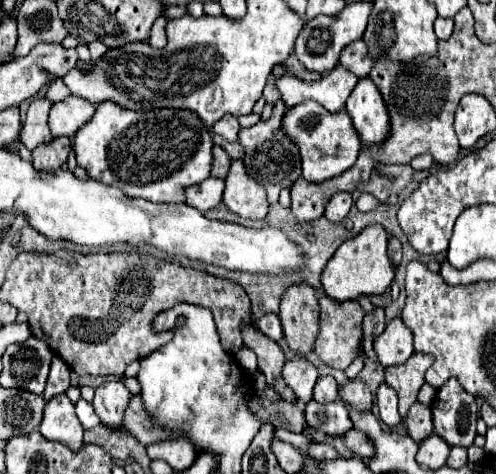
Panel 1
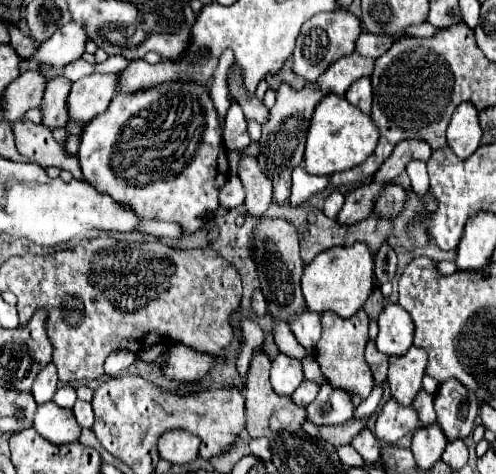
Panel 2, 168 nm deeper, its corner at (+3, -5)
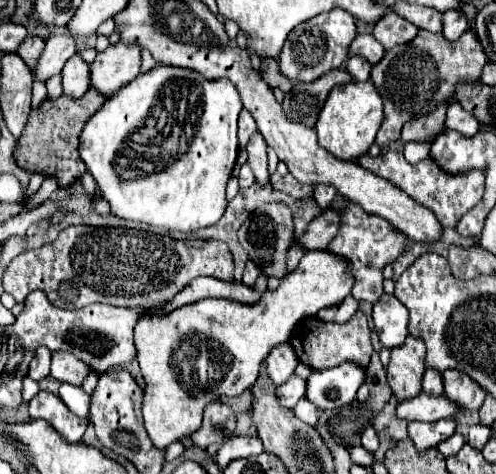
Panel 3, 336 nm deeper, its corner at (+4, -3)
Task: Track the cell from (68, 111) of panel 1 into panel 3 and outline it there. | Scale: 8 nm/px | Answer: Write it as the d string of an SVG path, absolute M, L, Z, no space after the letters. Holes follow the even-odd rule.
M117 41L103 53L97 53L91 65L91 87L111 97L131 83L141 73L141 51L139 43Z

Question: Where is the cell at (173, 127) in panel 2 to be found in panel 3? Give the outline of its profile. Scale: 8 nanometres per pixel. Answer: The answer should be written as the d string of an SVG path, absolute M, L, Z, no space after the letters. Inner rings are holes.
M157 65L111 95L85 123L79 155L85 161L87 171L95 177L101 195L109 199L113 215L151 227L177 229L185 233L197 231L215 225L225 213L225 187L239 151L237 117L241 109L239 93L229 79L211 81L191 69Z

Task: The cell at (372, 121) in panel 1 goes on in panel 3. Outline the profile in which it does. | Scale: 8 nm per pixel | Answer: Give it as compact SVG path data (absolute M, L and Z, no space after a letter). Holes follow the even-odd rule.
M353 55L347 59L347 71L353 75L355 81L367 81L371 63L367 63L367 59L363 59L361 55Z

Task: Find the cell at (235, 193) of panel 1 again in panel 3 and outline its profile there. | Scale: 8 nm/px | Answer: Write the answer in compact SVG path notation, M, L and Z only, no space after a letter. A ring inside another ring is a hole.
M255 131L247 143L247 151L249 151L249 165L255 173L255 179L259 185L269 183L269 173L267 173L267 143L261 137L259 131Z

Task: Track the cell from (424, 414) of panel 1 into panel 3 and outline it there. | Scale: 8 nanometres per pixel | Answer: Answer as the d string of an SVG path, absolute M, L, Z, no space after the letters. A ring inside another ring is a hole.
M427 369L423 375L423 391L429 395L441 395L443 393L443 377L435 369Z

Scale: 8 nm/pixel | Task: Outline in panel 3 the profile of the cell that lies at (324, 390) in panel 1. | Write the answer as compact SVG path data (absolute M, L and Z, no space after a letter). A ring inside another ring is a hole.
M291 375L279 389L277 389L277 397L279 397L279 403L283 405L283 407L287 407L287 409L293 409L295 405L297 405L297 401L305 395L305 389L307 389L307 385L305 385L305 381L301 379L301 377L297 377L297 375Z

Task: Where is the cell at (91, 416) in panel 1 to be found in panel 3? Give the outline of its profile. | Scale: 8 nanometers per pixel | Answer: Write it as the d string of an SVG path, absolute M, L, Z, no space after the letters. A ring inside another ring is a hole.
M61 383L59 387L59 397L63 403L79 417L89 415L89 395L83 391L83 387L75 387L71 383Z

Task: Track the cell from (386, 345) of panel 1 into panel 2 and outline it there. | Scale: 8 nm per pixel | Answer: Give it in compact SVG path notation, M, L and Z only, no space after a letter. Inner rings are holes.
M388 305L378 317L378 337L376 347L384 355L402 355L412 347L414 325L408 313L400 309L400 305Z

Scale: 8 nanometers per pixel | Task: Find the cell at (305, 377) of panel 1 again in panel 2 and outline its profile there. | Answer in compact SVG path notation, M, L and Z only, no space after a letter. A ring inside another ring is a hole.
M278 355L272 361L272 371L270 371L270 381L276 393L280 395L292 395L298 385L304 381L304 371L302 363L294 357L288 355Z

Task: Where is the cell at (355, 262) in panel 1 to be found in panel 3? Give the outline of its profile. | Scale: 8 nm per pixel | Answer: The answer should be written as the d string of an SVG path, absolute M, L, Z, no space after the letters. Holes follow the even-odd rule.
M307 251L303 255L303 259L299 261L297 269L287 273L275 291L267 289L261 295L259 303L245 305L245 303L237 303L237 301L229 301L229 299L201 299L197 303L175 309L165 317L143 317L135 327L135 345L137 345L137 359L139 359L141 375L145 379L143 407L141 407L143 421L145 421L145 429L149 433L151 441L155 443L155 447L169 447L171 443L179 441L183 435L195 433L201 427L203 409L211 401L217 401L221 395L239 397L245 389L253 387L253 383L259 377L261 361L267 357L267 351L271 351L271 347L275 347L279 343L285 343L289 339L291 331L295 329L295 325L303 317L317 315L319 309L341 303L351 293L351 283L353 283L353 279L349 275L345 259L333 257L333 255L329 255L329 251ZM191 331L198 331L192 334L198 335L201 339L215 339L215 343L219 343L223 347L223 351L227 351L227 355L231 355L231 367L223 367L223 375L219 377L219 393L189 393L179 383L179 375L175 375L175 371L171 371L171 347L175 347L175 339L179 339L179 335L191 335Z

